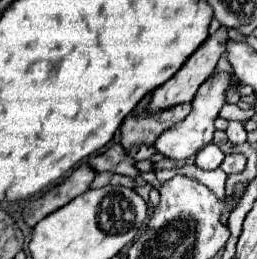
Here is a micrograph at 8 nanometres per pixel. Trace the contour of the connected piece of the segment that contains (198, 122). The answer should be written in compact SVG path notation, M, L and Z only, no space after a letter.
M216 72L212 74L196 92L194 100L192 100L192 110L186 116L186 120L182 120L182 124L176 124L174 128L168 128L158 140L156 140L156 150L162 152L168 158L188 158L196 152L200 152L204 146L208 146L212 142L212 134L214 134L214 120L218 118L220 108L226 104L226 92L232 86L234 76L230 72Z

